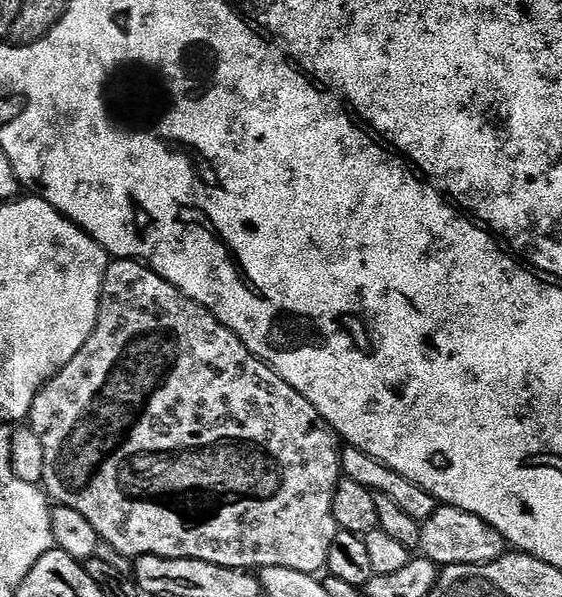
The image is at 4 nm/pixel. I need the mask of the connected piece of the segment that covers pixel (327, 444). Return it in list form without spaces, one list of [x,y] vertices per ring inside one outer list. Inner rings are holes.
[[[114,259],[107,264],[96,327],[92,331],[88,343],[84,343],[84,347],[80,347],[76,359],[72,359],[72,363],[65,365],[57,375],[51,377],[39,389],[30,408],[28,424],[31,429],[36,431],[36,435],[40,435],[40,443],[44,443],[44,475],[42,476],[41,488],[47,498],[54,505],[72,507],[72,511],[80,511],[80,515],[84,515],[84,519],[88,519],[88,523],[92,523],[99,542],[103,546],[111,545],[122,557],[133,559],[144,555],[160,555],[168,559],[200,559],[204,563],[216,563],[220,567],[232,567],[233,569],[247,571],[257,571],[268,567],[288,567],[292,571],[304,571],[305,573],[318,575],[325,570],[328,547],[332,547],[332,539],[340,532],[332,511],[334,491],[343,476],[339,438],[331,429],[330,424],[322,418],[320,411],[316,411],[316,407],[312,407],[312,403],[308,403],[308,399],[304,399],[304,395],[300,395],[300,391],[296,391],[296,387],[288,387],[288,383],[284,383],[284,379],[280,379],[280,375],[276,375],[276,371],[272,371],[272,367],[268,367],[259,357],[252,355],[252,351],[248,351],[248,347],[244,347],[242,340],[231,329],[224,327],[224,323],[220,323],[216,319],[216,315],[212,315],[200,303],[188,299],[176,287],[172,287],[172,283],[160,279],[160,275],[156,275],[156,271],[152,271],[140,261]]]

